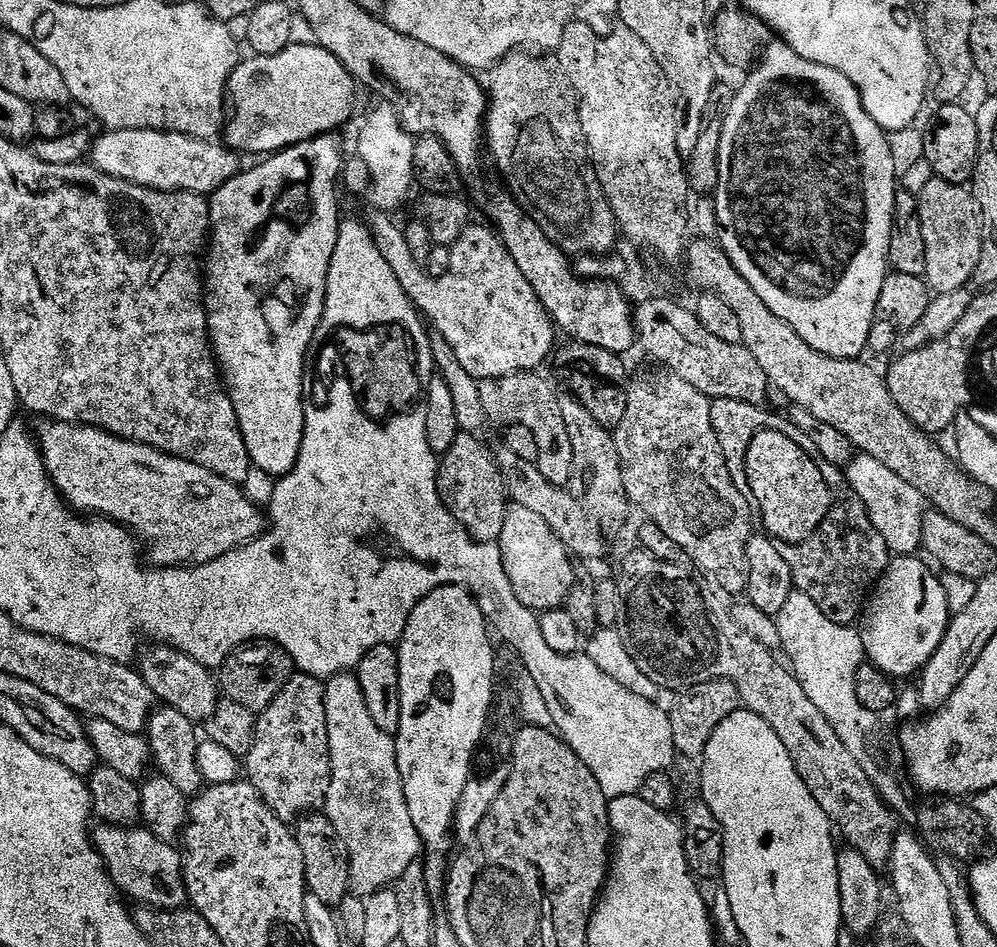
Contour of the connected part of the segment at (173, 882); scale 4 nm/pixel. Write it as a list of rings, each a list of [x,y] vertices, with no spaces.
[[[101,823],[100,829],[91,833],[92,843],[95,844],[98,854],[104,860],[104,867],[108,870],[108,876],[118,885],[125,897],[133,896],[140,900],[141,905],[150,908],[166,908],[169,910],[180,910],[189,903],[188,891],[184,885],[184,861],[181,853],[176,852],[171,843],[158,838],[144,826],[133,826],[130,828],[117,828],[115,824]]]

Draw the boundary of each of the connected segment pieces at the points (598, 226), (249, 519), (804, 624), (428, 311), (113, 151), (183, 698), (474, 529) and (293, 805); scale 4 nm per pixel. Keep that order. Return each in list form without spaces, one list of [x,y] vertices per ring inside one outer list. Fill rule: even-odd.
[[[513,54],[501,60],[495,68],[491,69],[492,76],[486,80],[486,148],[492,151],[492,156],[496,159],[496,168],[504,175],[507,191],[523,206],[525,212],[536,220],[538,226],[542,230],[542,234],[546,234],[546,238],[550,238],[550,242],[557,244],[566,254],[573,257],[581,256],[584,253],[608,254],[613,251],[612,248],[616,244],[616,236],[618,240],[618,225],[616,223],[616,215],[612,213],[612,208],[608,204],[599,187],[594,186],[594,169],[590,163],[590,157],[584,142],[584,131],[580,125],[580,105],[576,103],[576,92],[572,89],[570,78],[566,78],[563,66],[560,65],[559,59],[553,58],[548,54]]]
[[[41,424],[44,425],[38,431],[40,453],[44,455],[48,477],[61,496],[77,513],[95,514],[127,528],[157,568],[208,564],[214,558],[222,558],[230,550],[258,539],[266,531],[266,516],[260,513],[263,512],[261,505],[247,500],[243,487],[210,474],[210,470],[202,470],[202,466],[168,456],[145,444],[112,436],[101,428],[89,428],[87,424]]]
[[[795,590],[790,598],[786,598],[786,606],[782,606],[774,619],[780,635],[780,648],[788,655],[790,671],[802,690],[806,690],[806,698],[810,698],[810,702],[822,710],[834,734],[842,738],[842,746],[846,746],[846,750],[858,758],[858,766],[866,770],[866,778],[870,778],[881,800],[893,813],[899,814],[907,806],[908,800],[899,782],[892,777],[891,770],[879,756],[880,748],[876,745],[877,713],[864,709],[855,694],[855,674],[866,660],[859,631],[846,624],[830,622],[830,618],[826,618],[826,614],[822,614],[822,610],[818,610],[818,606],[806,598],[806,594]]]
[[[470,226],[461,234],[460,239],[456,241],[452,248],[452,261],[448,264],[448,280],[444,280],[444,284],[432,284],[432,276],[428,275],[427,271],[420,275],[420,284],[416,284],[416,280],[404,280],[402,282],[402,290],[406,290],[406,294],[412,299],[412,303],[415,304],[421,317],[438,334],[446,338],[446,342],[457,354],[459,362],[462,362],[462,366],[466,368],[466,373],[472,375],[477,381],[502,378],[515,372],[536,372],[539,369],[539,364],[553,355],[558,344],[558,341],[556,342],[558,329],[552,323],[552,315],[542,306],[538,294],[534,294],[534,286],[530,286],[530,282],[526,282],[526,274],[522,274],[522,270],[518,270],[518,262],[514,262],[514,258],[510,258],[510,254],[506,250],[506,246],[500,241],[499,235],[491,227],[488,228]]]
[[[118,128],[97,135],[92,141],[90,163],[102,174],[122,178],[143,188],[159,192],[195,192],[207,197],[242,171],[241,153],[220,142],[196,140],[177,132],[159,132],[149,128]]]
[[[152,646],[148,653],[141,655],[138,660],[138,671],[141,678],[150,686],[161,705],[182,710],[186,718],[197,722],[206,722],[220,705],[222,693],[218,687],[218,680],[209,669],[204,668],[194,658],[185,652],[167,646]]]
[[[460,434],[456,441],[449,448],[449,452],[442,456],[438,464],[436,474],[436,485],[440,491],[442,502],[454,514],[454,518],[461,526],[468,531],[475,540],[480,540],[483,544],[491,544],[499,541],[502,534],[504,519],[510,507],[508,494],[504,490],[504,479],[500,473],[500,468],[496,464],[495,455],[491,451],[484,449],[483,439],[467,434]]]
[[[293,675],[292,679],[286,682],[284,689],[276,695],[274,702],[270,702],[270,706],[259,713],[256,722],[256,741],[246,757],[249,772],[247,775],[250,777],[251,784],[258,790],[258,794],[266,802],[266,806],[270,806],[270,810],[274,810],[274,814],[285,822],[292,822],[305,814],[315,813],[312,811],[315,808],[319,809],[328,796],[332,767],[326,726],[324,686],[325,681],[313,676]]]

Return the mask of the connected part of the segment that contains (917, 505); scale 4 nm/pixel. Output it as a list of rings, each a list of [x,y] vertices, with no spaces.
[[[863,454],[853,457],[845,473],[847,485],[856,493],[859,503],[863,505],[871,524],[878,530],[889,551],[895,555],[911,553],[913,544],[920,544],[921,522],[926,506],[924,497],[918,494],[910,482],[903,481],[895,474],[894,470],[887,469],[882,462]]]

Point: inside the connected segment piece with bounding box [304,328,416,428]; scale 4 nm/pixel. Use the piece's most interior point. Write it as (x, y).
(361, 354)

